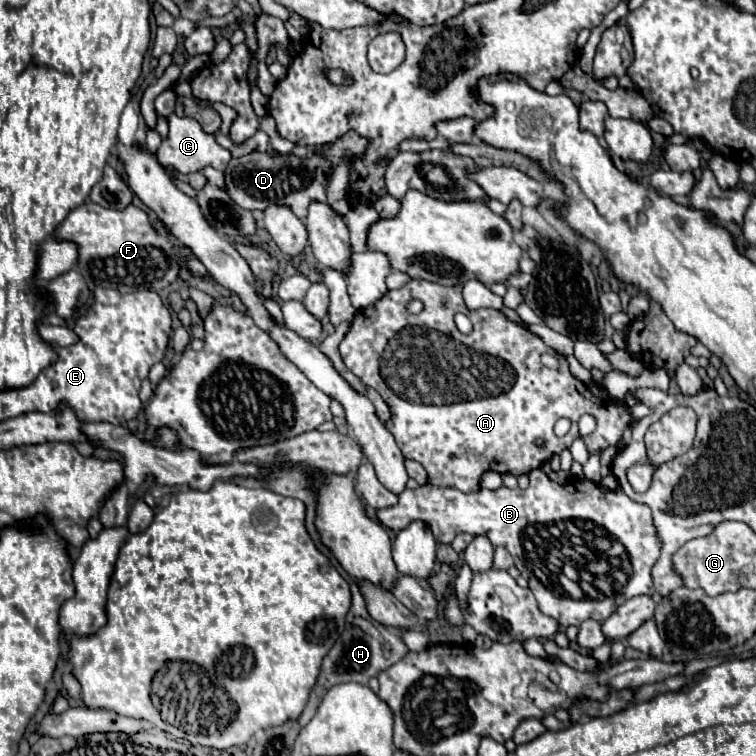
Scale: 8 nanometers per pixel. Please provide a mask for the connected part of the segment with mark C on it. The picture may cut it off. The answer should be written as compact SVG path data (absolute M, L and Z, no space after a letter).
M172 114L168 118L170 122L170 134L166 140L162 140L160 148L158 148L158 162L168 168L168 166L174 166L178 172L182 174L190 174L190 172L200 172L204 170L206 166L212 166L216 170L226 170L232 154L230 150L222 148L214 134L208 134L202 130L202 126L194 120L194 118L178 118L176 114Z

